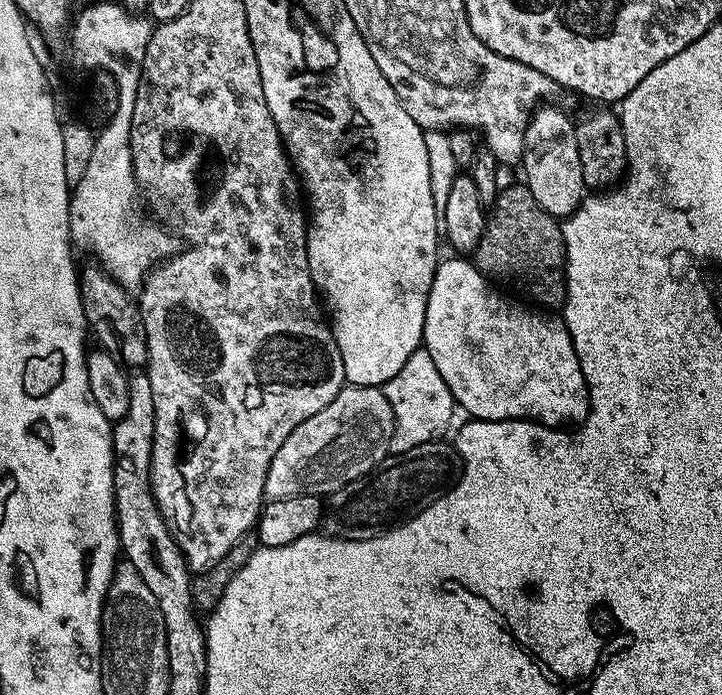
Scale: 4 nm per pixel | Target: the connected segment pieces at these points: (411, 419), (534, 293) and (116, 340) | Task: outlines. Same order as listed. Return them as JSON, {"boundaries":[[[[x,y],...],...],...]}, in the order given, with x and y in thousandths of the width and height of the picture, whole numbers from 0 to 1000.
{"boundaries":[[[[579,504],[568,509],[568,515],[562,515],[562,527],[557,527],[557,532],[551,532],[551,538],[540,544],[530,560],[543,586],[548,612],[554,616],[554,639],[584,642],[597,633],[611,632],[616,626],[614,622],[625,613],[629,577],[623,567],[623,555],[612,550],[612,538],[607,538],[607,527],[601,527],[601,521],[593,517],[591,506]]],[[[719,263],[688,275],[687,289],[675,306],[666,347],[657,361],[657,378],[669,397],[688,410],[699,409],[693,410],[699,416],[711,414],[733,426],[726,429],[738,439],[749,445],[774,445],[787,416],[787,404],[781,400],[781,383],[787,378],[781,364],[781,329],[771,312],[745,296],[730,263]]],[[[139,388],[132,390],[109,393],[111,427],[122,478],[133,482],[133,489],[139,494],[134,496],[143,505],[155,508],[179,531],[198,531],[205,521],[205,482],[194,456],[190,433],[175,417],[169,417],[169,412],[163,412],[154,397]]]]}

